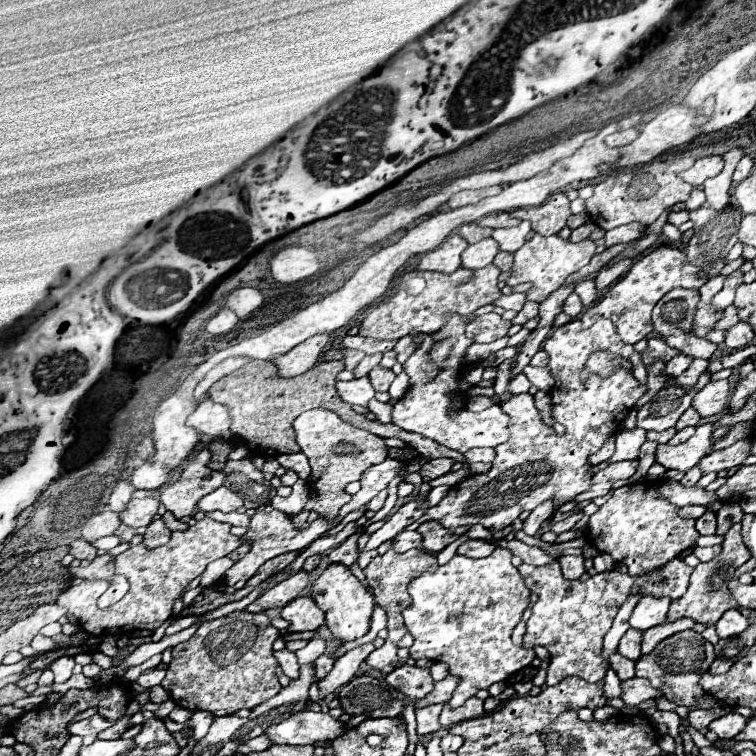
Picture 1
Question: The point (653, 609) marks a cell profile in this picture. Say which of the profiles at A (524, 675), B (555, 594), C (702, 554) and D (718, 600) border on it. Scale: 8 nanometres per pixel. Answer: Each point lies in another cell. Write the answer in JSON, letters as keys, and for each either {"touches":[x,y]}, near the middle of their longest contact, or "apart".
{"A":"apart","B":{"touches":[657,596]},"C":"apart","D":{"touches":[667,610]}}

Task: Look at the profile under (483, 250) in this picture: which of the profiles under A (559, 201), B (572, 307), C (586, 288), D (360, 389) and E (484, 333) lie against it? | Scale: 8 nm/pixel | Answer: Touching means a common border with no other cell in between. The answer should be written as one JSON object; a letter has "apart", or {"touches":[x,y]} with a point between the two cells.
{"A":"apart","B":"apart","C":"apart","D":"apart","E":"apart"}

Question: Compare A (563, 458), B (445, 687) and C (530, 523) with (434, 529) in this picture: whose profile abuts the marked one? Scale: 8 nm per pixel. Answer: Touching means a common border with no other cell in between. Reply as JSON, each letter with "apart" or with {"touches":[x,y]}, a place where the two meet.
{"A":{"touches":[444,525]},"B":"apart","C":"apart"}

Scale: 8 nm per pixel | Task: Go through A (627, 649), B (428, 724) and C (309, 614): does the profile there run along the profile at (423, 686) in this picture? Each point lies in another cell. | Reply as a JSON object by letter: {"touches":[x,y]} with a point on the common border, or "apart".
{"A":"apart","B":{"touches":[416,723]},"C":"apart"}

